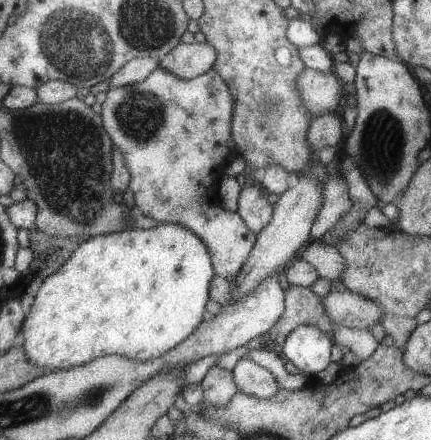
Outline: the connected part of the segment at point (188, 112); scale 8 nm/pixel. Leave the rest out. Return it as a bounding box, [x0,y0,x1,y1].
[101,67,256,280]

